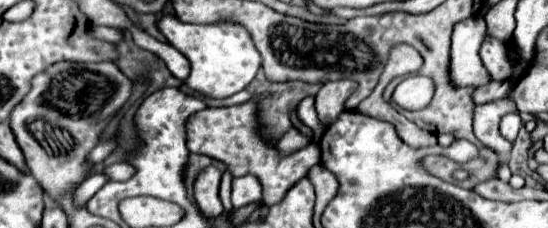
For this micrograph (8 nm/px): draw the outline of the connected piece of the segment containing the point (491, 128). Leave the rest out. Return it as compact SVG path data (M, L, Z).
M494 101L486 105L478 105L474 109L474 133L476 137L490 149L498 151L498 155L506 155L512 149L512 143L502 139L500 119L510 113L512 105L508 101Z

